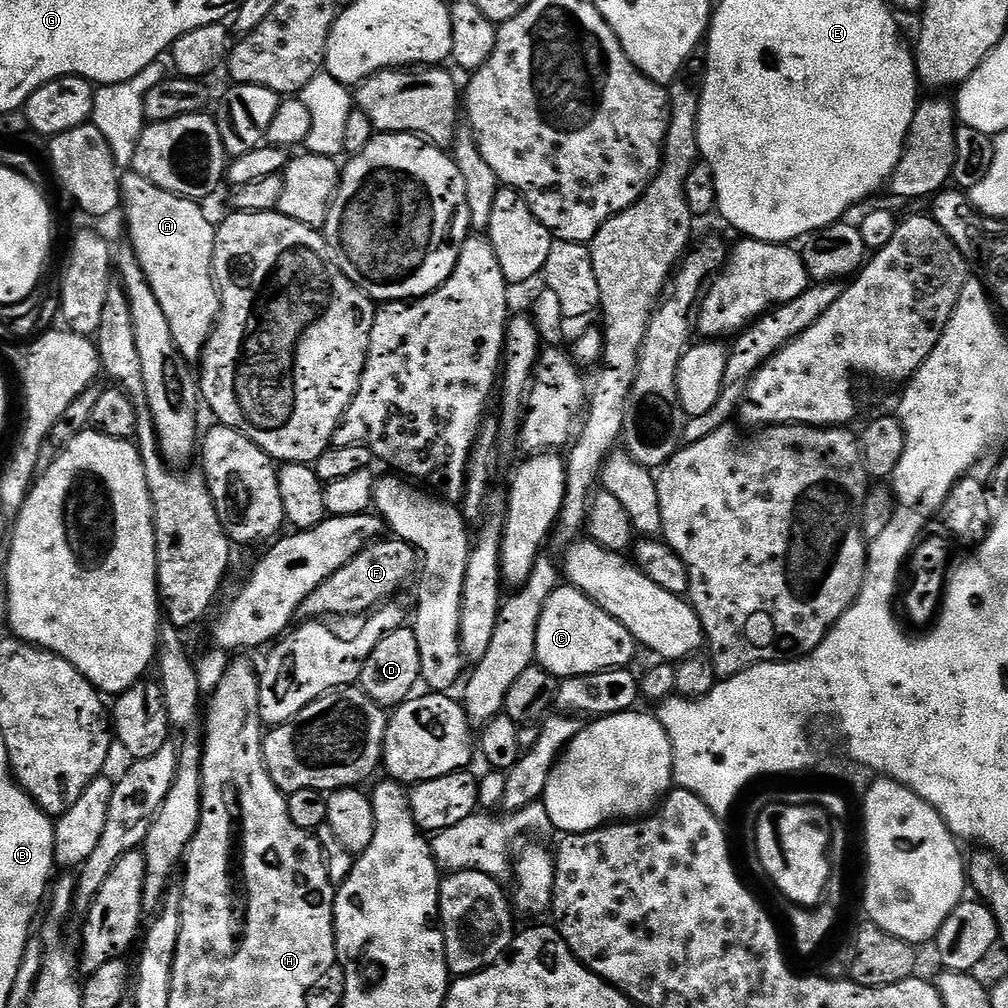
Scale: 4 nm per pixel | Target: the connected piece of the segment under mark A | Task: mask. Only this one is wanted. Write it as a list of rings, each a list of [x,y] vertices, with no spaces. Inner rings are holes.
[[[131,170],[120,177],[120,199],[128,219],[130,247],[150,282],[150,290],[154,290],[154,298],[158,298],[158,306],[162,306],[162,314],[166,314],[166,322],[170,322],[174,346],[184,360],[199,361],[220,315],[220,293],[212,275],[217,225],[208,221],[197,201],[162,190]]]

